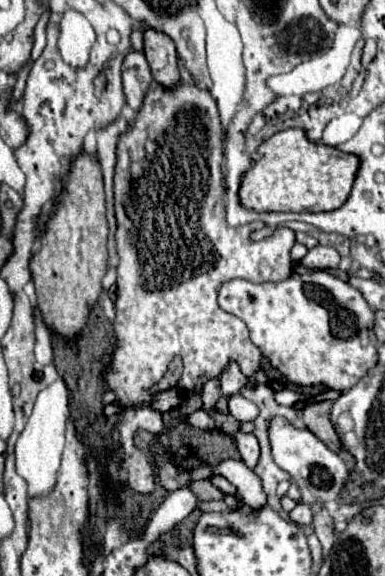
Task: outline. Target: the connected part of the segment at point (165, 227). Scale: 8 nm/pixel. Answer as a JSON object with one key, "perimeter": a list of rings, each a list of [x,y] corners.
{"perimeter":[[[179,81],[177,85],[173,87],[161,87],[159,83],[153,83],[145,97],[143,97],[143,105],[139,107],[137,115],[135,115],[135,121],[129,125],[129,129],[119,137],[119,143],[117,143],[117,165],[115,165],[115,183],[113,183],[113,191],[115,191],[115,219],[117,219],[117,231],[115,231],[115,241],[117,241],[117,255],[119,255],[119,265],[117,265],[117,299],[115,299],[115,323],[113,323],[113,331],[115,331],[115,349],[113,349],[113,355],[111,355],[111,363],[109,367],[105,369],[105,383],[107,387],[115,393],[115,405],[121,405],[123,411],[119,413],[119,421],[115,423],[113,427],[113,433],[111,433],[111,461],[107,463],[107,475],[111,479],[111,485],[105,489],[105,495],[109,493],[109,489],[117,487],[117,485],[127,485],[131,487],[133,491],[137,493],[151,493],[153,491],[153,469],[149,467],[149,461],[147,457],[135,447],[135,441],[133,441],[133,435],[137,429],[145,429],[145,431],[151,431],[151,433],[161,433],[163,431],[163,421],[161,421],[161,411],[153,409],[151,403],[153,403],[153,397],[155,393],[151,393],[153,385],[157,381],[161,381],[161,377],[165,375],[169,363],[173,361],[175,355],[181,357],[183,361],[183,375],[181,379],[177,381],[177,389],[185,395],[195,395],[195,393],[201,393],[201,387],[213,379],[213,377],[219,377],[221,371],[225,369],[225,365],[229,361],[237,361],[241,371],[251,377],[257,369],[259,369],[259,363],[261,363],[261,351],[251,343],[249,339],[249,329],[247,325],[231,315],[231,313],[225,313],[219,309],[217,305],[217,289],[223,281],[227,279],[235,279],[235,277],[241,277],[241,279],[247,279],[251,283],[265,283],[265,281],[281,281],[281,279],[287,279],[291,275],[291,257],[289,257],[289,251],[293,247],[293,243],[296,242],[295,232],[287,227],[277,228],[274,233],[263,239],[263,241],[251,241],[251,233],[261,229],[263,223],[249,223],[245,227],[229,227],[225,223],[225,213],[223,213],[223,173],[221,173],[221,161],[223,161],[223,127],[221,127],[221,121],[219,121],[219,113],[217,113],[217,103],[215,99],[211,97],[211,93],[207,89],[201,89],[197,87],[195,83],[185,83],[185,81]]]}

